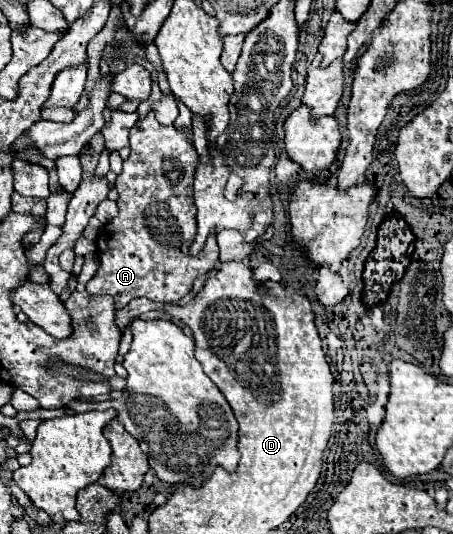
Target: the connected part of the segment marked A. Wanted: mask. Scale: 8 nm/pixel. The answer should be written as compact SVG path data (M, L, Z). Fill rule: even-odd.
M150 111L150 113L148 113L144 119L140 119L140 121L136 123L136 127L132 129L132 133L130 133L130 149L132 149L132 153L130 153L130 157L124 161L124 171L122 171L122 175L118 175L118 179L116 179L116 189L118 189L118 195L120 195L120 197L118 197L118 217L114 217L110 223L106 223L104 229L100 231L100 237L98 237L98 241L96 241L98 259L100 259L100 269L98 269L96 277L86 285L86 291L92 293L92 295L112 295L114 301L116 301L116 309L128 305L128 303L130 303L132 299L136 299L136 297L148 297L148 299L152 299L152 301L162 301L162 303L180 301L180 299L192 289L194 279L196 279L198 275L208 273L208 271L214 267L216 259L218 259L218 243L216 243L216 235L214 235L214 233L208 237L206 245L204 245L204 248L197 256L190 255L190 245L192 245L192 241L194 241L194 237L196 237L196 205L194 205L194 197L192 197L192 183L194 183L196 167L198 167L198 153L196 153L196 149L190 145L190 141L186 139L186 135L184 135L182 131L176 131L172 125L160 125L160 123L152 117L152 111Z

